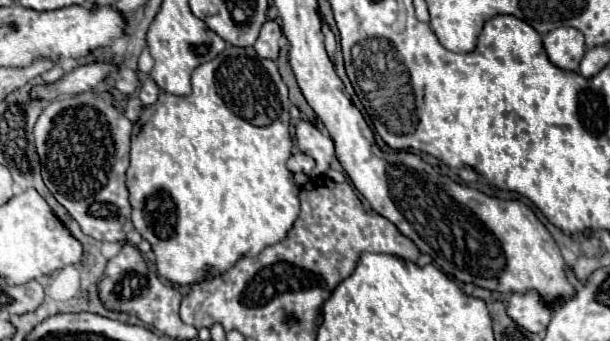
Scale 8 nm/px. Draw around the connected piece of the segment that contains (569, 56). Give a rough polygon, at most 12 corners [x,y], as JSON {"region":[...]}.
{"region":[[556,28],[542,36],[546,54],[562,70],[578,70],[584,34]]}

